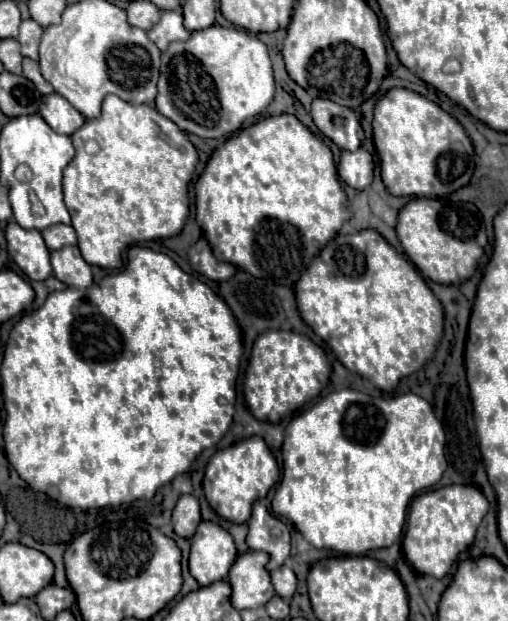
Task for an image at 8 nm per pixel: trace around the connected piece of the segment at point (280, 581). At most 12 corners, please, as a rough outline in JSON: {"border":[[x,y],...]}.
{"border":[[282,565],[272,571],[276,595],[284,601],[294,595],[298,583],[294,571]]}

